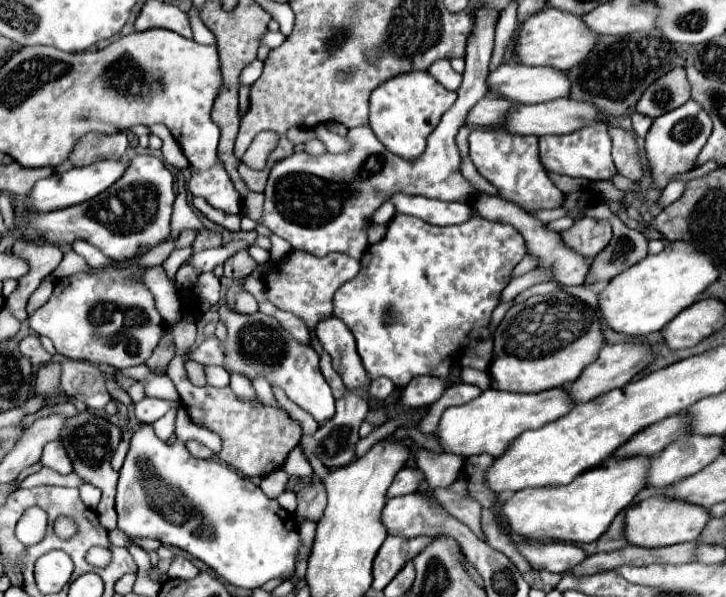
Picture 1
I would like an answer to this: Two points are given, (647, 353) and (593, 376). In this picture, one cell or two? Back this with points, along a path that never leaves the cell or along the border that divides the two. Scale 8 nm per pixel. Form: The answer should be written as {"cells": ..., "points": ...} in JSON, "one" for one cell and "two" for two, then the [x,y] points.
{"cells":"one","points":[[620,365]]}

